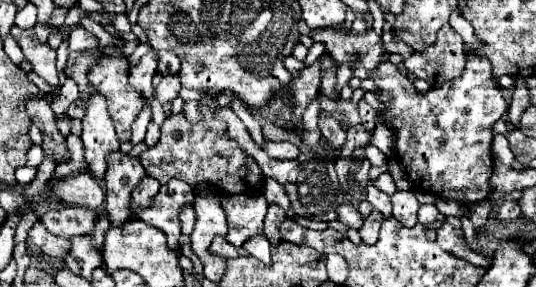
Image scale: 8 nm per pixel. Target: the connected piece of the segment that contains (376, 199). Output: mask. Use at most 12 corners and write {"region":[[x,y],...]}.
{"region":[[384,168],[370,170],[368,202],[384,216],[392,216],[390,196],[376,190],[374,178]]}

